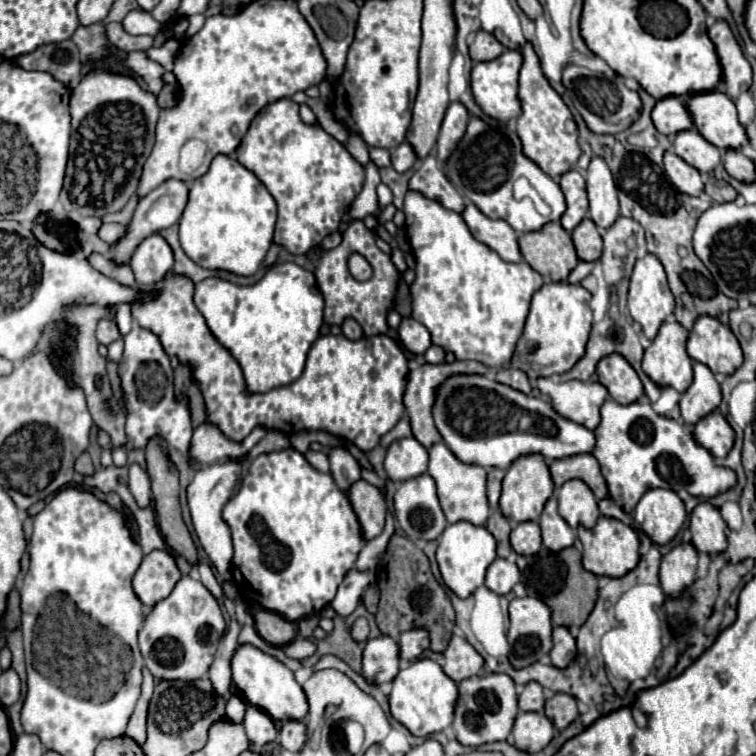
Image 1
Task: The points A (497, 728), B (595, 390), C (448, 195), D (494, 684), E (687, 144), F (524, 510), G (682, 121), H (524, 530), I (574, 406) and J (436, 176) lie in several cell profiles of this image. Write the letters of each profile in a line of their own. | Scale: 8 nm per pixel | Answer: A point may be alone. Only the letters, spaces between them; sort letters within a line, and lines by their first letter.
A D
B I
C J
E
F
G
H

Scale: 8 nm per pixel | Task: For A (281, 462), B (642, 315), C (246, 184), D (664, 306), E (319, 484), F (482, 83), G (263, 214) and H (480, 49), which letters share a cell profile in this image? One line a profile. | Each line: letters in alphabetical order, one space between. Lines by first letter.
A E
B D
C G
F
H

